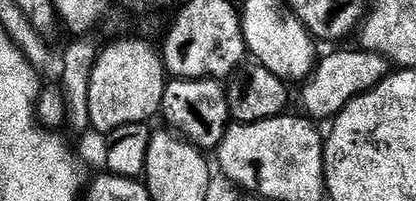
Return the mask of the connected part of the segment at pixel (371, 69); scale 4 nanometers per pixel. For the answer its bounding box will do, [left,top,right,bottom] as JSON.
[301,48,391,119]

